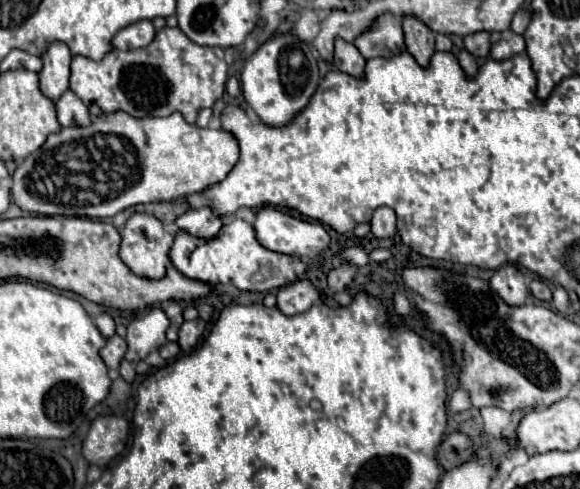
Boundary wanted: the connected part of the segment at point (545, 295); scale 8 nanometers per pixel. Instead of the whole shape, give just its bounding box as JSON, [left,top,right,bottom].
[531,279,551,301]

